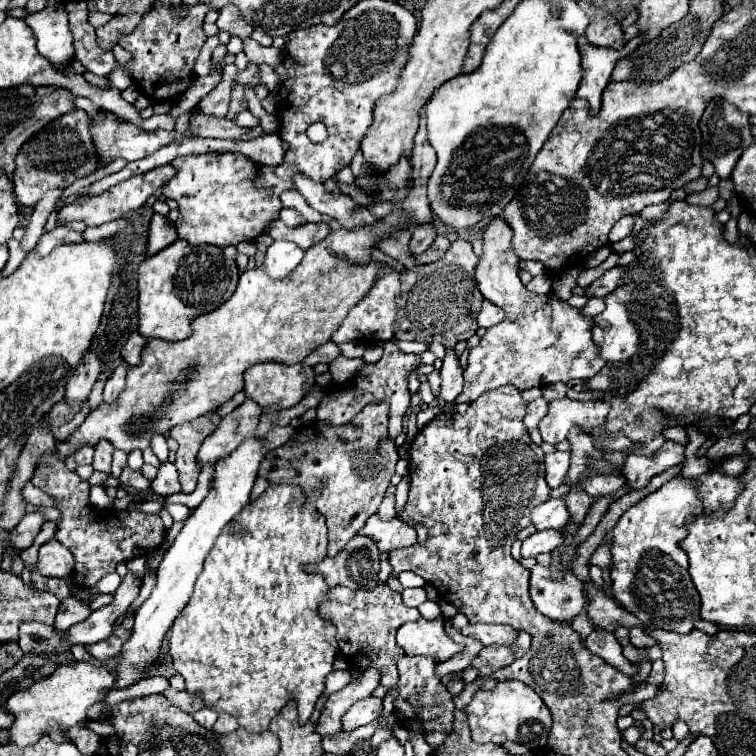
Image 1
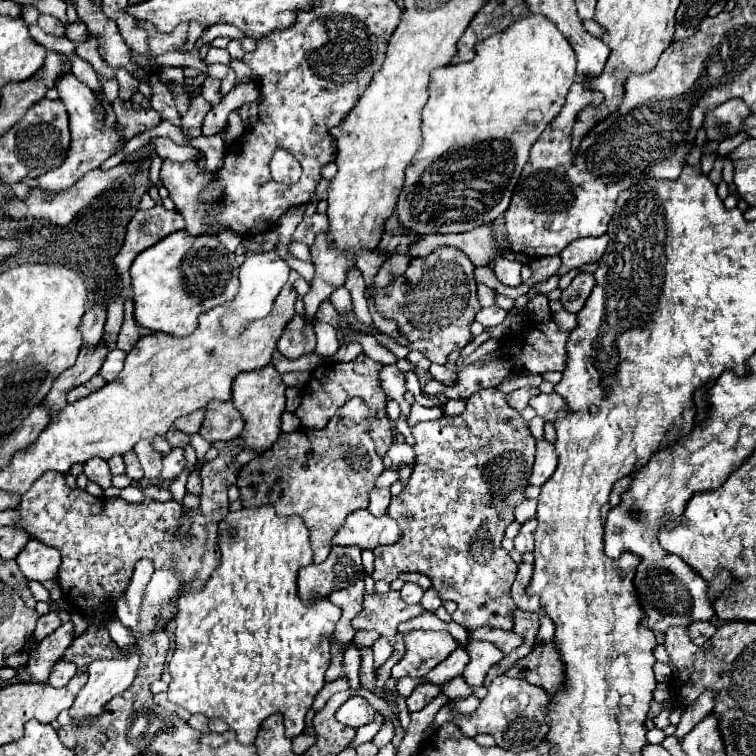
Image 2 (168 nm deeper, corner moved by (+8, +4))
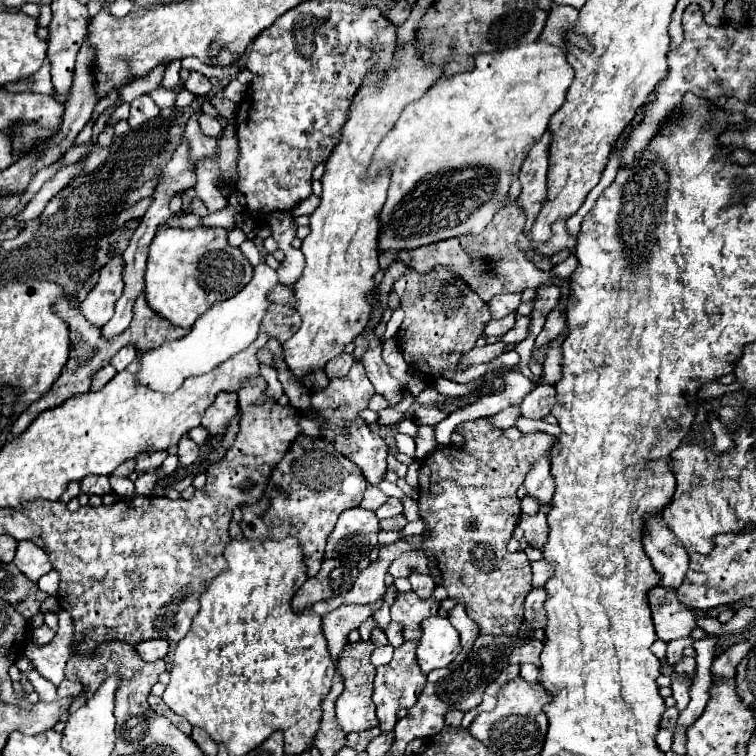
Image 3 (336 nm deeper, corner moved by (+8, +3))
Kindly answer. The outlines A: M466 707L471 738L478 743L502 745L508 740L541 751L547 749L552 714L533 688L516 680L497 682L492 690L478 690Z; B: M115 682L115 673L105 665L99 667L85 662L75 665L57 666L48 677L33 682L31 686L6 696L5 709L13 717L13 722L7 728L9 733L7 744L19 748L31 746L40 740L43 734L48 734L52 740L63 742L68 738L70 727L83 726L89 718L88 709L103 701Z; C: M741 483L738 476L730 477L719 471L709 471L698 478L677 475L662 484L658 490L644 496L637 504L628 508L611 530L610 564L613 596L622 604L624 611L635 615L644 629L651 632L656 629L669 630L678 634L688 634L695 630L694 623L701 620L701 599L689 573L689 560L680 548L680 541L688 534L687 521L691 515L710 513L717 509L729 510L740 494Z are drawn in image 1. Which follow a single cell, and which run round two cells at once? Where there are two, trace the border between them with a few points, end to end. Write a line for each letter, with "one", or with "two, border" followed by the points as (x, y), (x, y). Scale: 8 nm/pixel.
A: one
B: one
C: two, border (697, 478), (698, 494), (702, 501), (703, 512)

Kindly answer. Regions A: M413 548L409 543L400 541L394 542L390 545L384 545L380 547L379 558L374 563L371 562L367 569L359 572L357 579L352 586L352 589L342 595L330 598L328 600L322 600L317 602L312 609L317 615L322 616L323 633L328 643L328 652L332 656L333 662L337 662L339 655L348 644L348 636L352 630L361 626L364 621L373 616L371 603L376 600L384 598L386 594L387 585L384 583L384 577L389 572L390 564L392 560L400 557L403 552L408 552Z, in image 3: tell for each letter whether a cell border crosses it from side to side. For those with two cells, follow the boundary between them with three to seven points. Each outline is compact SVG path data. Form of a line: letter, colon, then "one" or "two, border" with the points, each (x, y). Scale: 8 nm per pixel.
A: two, border (370, 604), (343, 603), (322, 616)

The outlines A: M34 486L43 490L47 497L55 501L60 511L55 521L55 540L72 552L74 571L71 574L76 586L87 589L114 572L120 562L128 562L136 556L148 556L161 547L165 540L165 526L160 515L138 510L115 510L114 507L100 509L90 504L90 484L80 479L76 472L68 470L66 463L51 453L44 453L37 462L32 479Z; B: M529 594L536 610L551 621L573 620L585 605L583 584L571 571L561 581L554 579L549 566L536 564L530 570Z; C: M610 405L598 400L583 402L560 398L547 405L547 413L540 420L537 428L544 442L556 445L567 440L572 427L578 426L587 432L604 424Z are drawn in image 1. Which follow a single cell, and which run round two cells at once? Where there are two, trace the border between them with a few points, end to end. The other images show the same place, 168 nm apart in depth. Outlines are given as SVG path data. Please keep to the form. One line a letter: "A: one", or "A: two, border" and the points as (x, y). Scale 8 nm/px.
A: one
B: one
C: one

